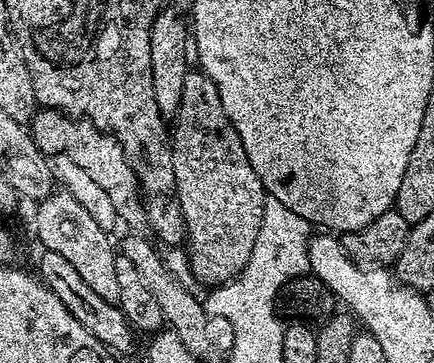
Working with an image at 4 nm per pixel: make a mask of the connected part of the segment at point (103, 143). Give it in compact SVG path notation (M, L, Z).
M41 108L34 112L31 121L31 133L35 146L52 158L54 156L66 156L71 162L87 170L99 187L111 197L115 205L118 217L129 224L145 224L145 205L141 199L141 186L137 183L137 176L131 170L127 162L125 152L119 146L119 142L108 132L102 132L91 121L84 118L66 116L58 112L56 108Z

